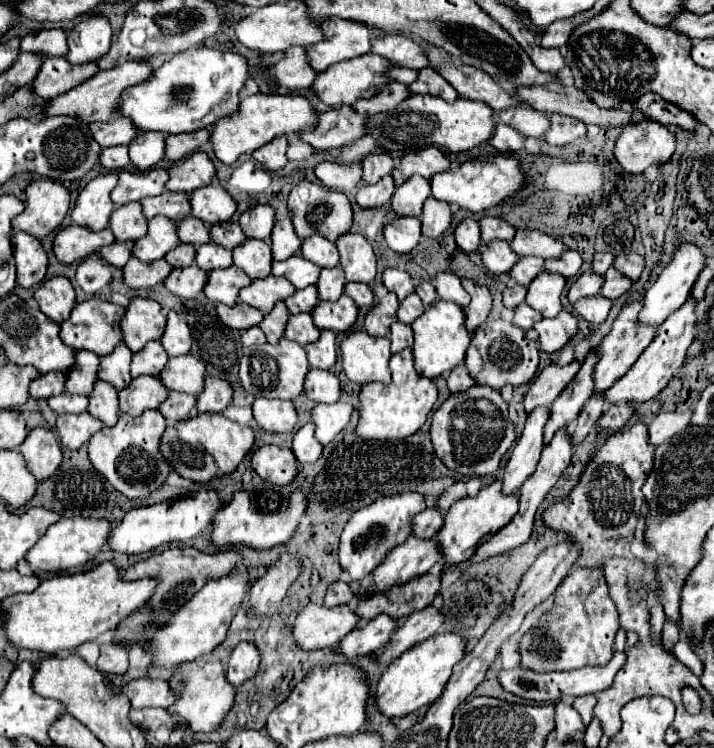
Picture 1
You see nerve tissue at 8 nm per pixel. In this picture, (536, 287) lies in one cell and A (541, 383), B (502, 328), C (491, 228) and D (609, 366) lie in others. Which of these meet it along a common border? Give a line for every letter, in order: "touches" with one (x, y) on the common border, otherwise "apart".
A: apart
B: apart
C: apart
D: apart

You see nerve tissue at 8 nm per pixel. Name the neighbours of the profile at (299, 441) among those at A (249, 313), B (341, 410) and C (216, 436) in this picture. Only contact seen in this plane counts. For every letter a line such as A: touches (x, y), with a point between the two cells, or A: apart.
A: apart
B: touches (315, 434)
C: apart

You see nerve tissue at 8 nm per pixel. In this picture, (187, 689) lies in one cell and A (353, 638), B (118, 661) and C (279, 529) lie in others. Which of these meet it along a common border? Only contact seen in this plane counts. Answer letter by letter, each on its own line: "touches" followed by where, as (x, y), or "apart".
A: apart
B: apart
C: apart

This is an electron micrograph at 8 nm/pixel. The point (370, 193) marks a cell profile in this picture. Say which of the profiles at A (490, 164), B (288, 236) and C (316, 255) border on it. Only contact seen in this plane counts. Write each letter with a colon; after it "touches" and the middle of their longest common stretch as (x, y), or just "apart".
A: apart
B: apart
C: apart

